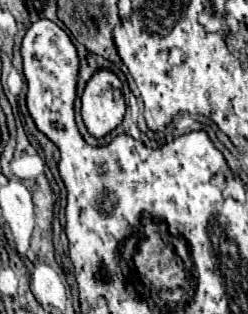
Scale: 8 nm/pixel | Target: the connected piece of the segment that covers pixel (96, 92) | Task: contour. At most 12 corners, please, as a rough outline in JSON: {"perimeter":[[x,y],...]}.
{"perimeter":[[95,72],[81,100],[91,136],[121,124],[125,100],[113,72]]}

